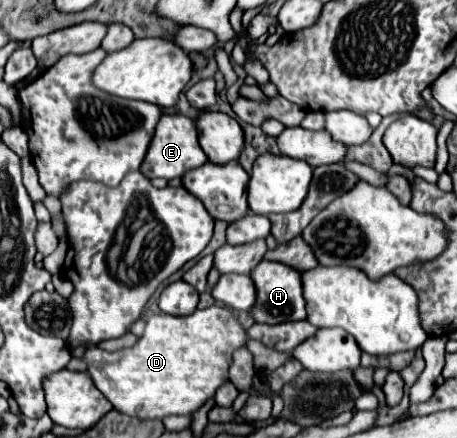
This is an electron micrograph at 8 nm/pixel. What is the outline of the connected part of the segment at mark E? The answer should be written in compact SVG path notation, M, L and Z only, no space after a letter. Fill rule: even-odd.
M164 114L160 118L158 126L156 126L154 138L150 142L150 148L148 148L148 154L142 162L140 172L150 180L152 178L172 180L172 178L184 176L188 170L198 168L206 162L208 162L208 158L206 158L204 150L198 144L198 132L196 132L194 120L188 118L188 116L182 116L182 114Z

